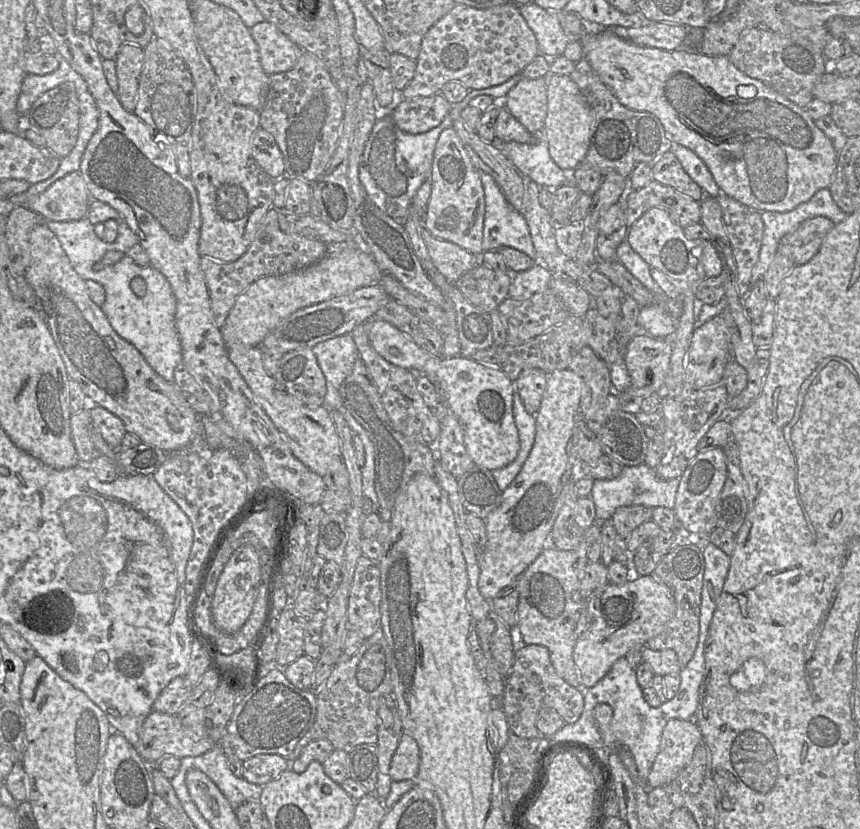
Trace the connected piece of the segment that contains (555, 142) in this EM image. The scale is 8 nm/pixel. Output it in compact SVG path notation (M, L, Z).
M549 72L545 77L547 84L547 112L542 128L534 133L537 141L544 141L553 161L563 170L573 170L578 167L590 144L593 130L593 113L578 85L566 75Z

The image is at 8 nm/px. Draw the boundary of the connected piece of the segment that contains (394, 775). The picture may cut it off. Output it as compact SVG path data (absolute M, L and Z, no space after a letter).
M403 732L398 747L391 759L389 776L393 781L415 780L420 761L417 742Z

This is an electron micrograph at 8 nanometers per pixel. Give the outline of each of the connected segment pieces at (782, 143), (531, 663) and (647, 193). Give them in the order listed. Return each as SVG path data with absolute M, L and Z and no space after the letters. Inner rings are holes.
M608 28L597 34L586 35L578 41L581 42L584 57L592 69L614 93L620 103L629 109L646 111L655 115L662 123L666 134L674 144L685 146L703 160L720 188L721 193L759 212L787 212L809 200L819 190L830 186L835 173L837 160L837 153L830 139L815 126L814 120L804 109L789 101L760 80L751 78L738 70L727 56L707 56L690 49L661 50L639 46L620 38Z
M536 644L516 645L514 664L504 679L502 696L502 709L510 733L526 739L542 737L539 736L536 719L543 707L553 708L565 723L573 723L579 719L584 708L584 689L571 686L557 674L546 647Z
M651 181L640 189L630 189L625 197L625 221L634 224L647 210L662 208L681 227L700 223L700 201L696 201L669 185Z

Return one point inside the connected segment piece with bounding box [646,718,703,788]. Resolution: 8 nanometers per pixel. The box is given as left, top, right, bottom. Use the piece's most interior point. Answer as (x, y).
(679, 739)

